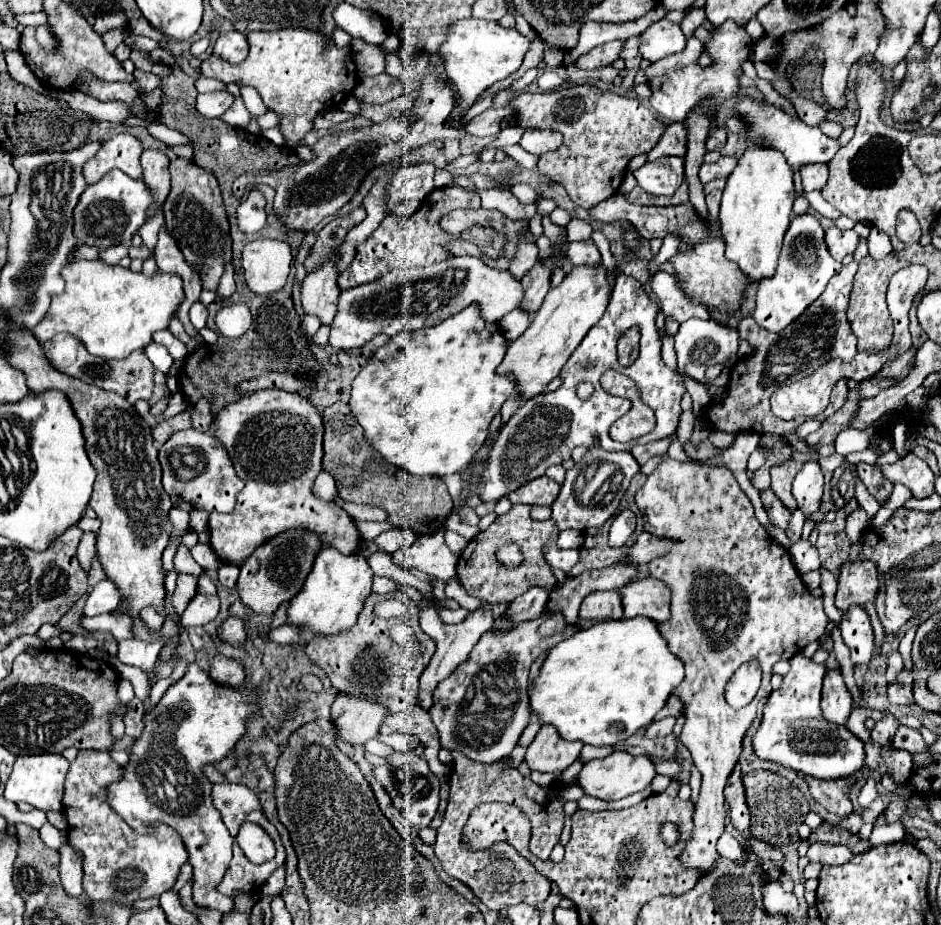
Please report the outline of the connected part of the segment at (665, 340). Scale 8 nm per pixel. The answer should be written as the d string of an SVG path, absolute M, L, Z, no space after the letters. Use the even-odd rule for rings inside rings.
M664 328L665 333L664 336L661 339L662 342L662 359L664 359L664 363L670 367L670 369L676 369L676 353L674 349L674 338L666 332L666 329Z

